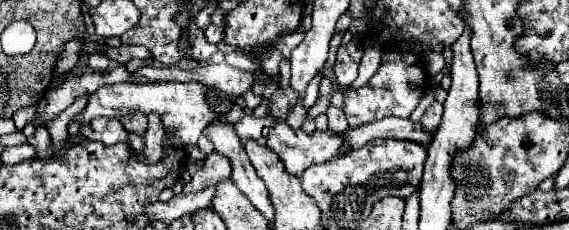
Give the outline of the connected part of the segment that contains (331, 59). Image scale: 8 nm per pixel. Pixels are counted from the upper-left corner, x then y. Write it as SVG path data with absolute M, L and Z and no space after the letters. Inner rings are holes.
M340 30L332 37L332 39L330 41L328 59L327 59L327 62L324 67L328 67L328 66L333 67L334 66L336 53L341 44L341 38L344 33L345 33L345 30Z

